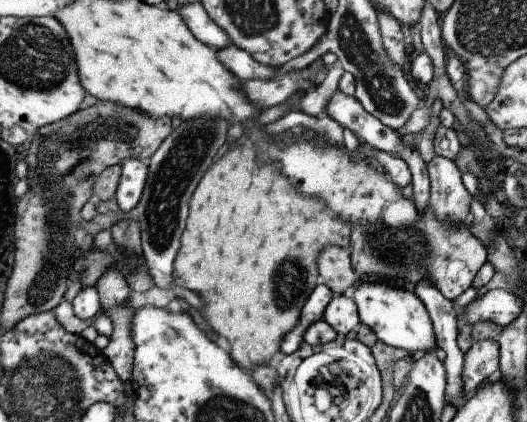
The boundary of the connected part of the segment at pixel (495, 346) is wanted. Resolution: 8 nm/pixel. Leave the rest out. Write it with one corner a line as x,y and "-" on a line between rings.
485,339
470,347
464,355
463,386
464,395
470,399
479,384
490,380
500,368
500,344
498,339

